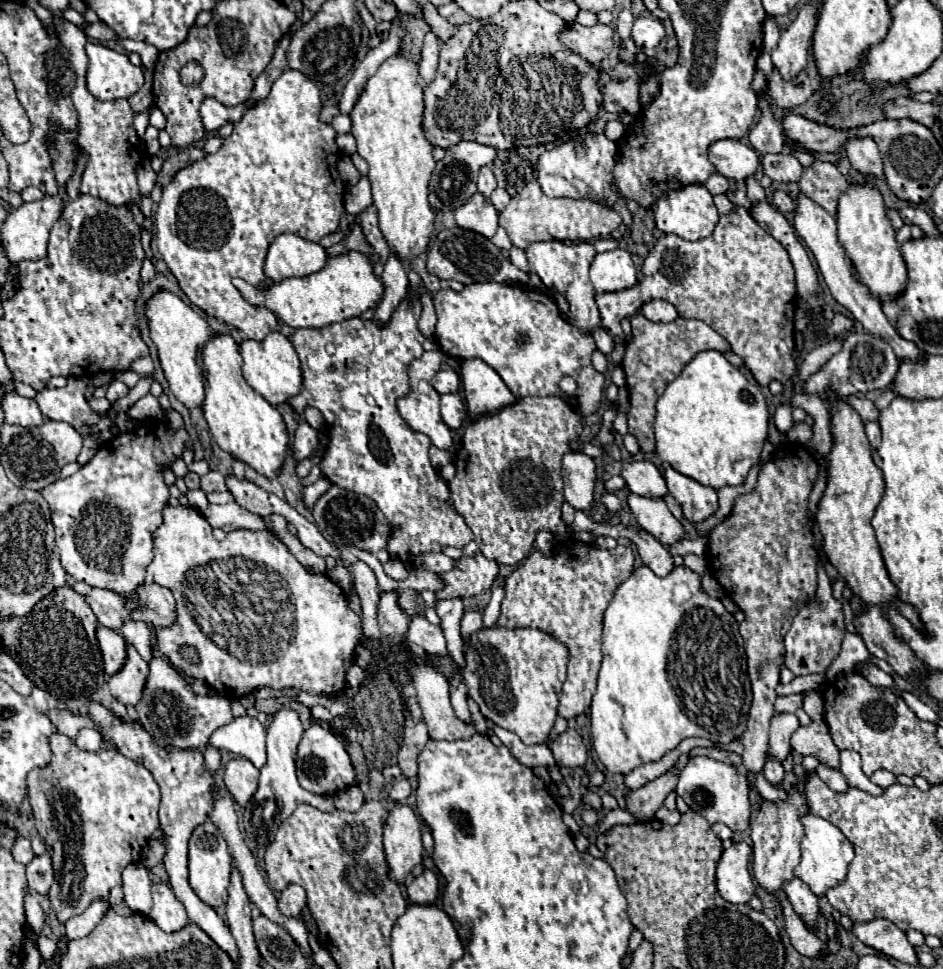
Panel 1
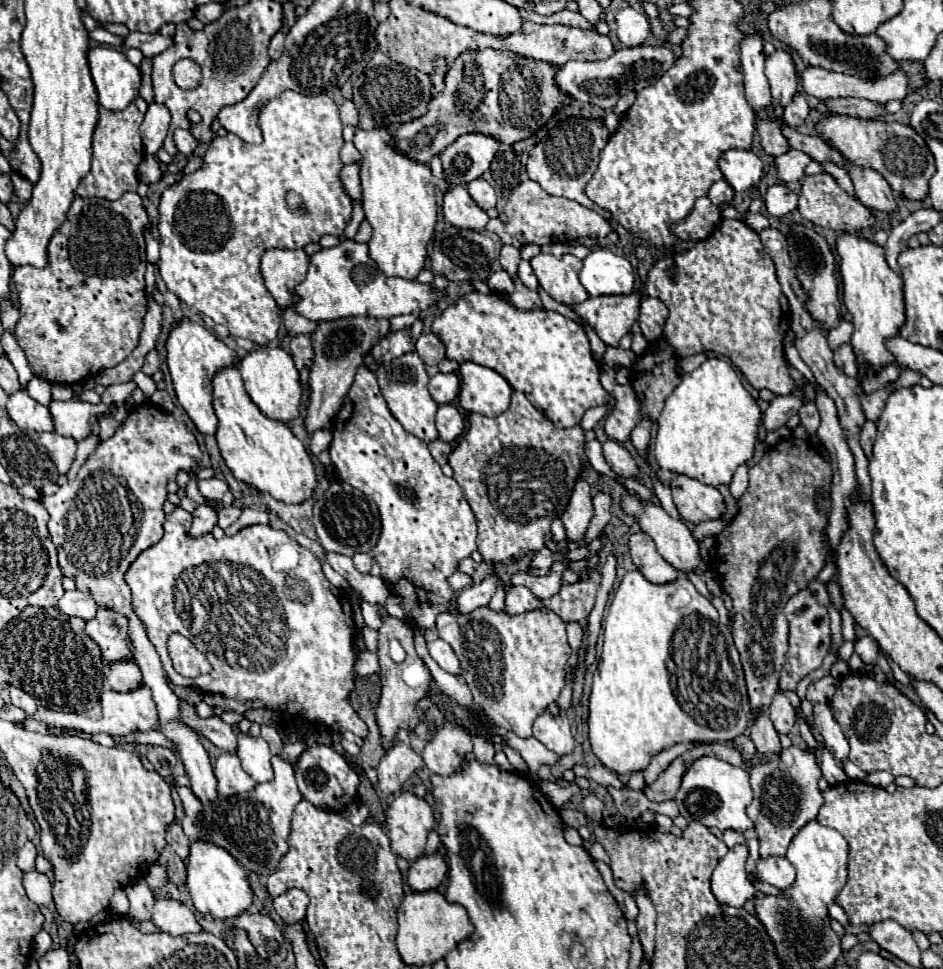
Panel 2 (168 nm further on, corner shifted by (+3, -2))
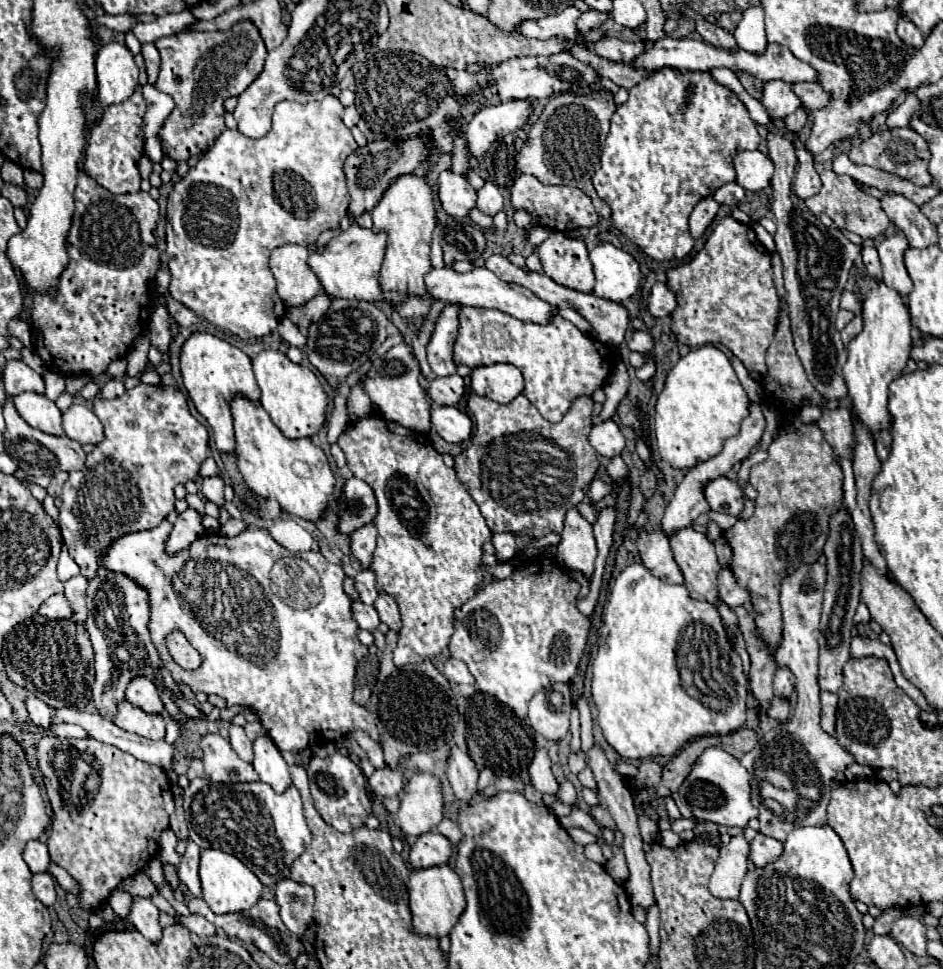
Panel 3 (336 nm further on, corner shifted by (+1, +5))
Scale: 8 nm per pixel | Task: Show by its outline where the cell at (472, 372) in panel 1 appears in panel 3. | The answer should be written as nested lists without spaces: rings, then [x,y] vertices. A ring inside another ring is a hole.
[[[509,363],[475,367],[471,373],[471,391],[495,403],[509,403],[523,391],[523,375]]]

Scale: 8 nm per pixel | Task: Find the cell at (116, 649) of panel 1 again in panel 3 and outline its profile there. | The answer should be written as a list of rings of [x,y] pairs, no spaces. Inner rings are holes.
[[[143,675],[133,677],[125,689],[125,699],[135,703],[137,707],[143,707],[143,711],[147,713],[159,713],[159,715],[165,713],[163,703],[155,691],[155,685],[149,677],[143,677]]]

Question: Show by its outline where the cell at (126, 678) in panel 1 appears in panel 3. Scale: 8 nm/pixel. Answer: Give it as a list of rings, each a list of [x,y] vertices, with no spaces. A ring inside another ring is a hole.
[[[127,699],[117,703],[117,713],[113,715],[113,723],[117,727],[121,727],[123,731],[137,733],[147,739],[163,739],[163,735],[165,735],[163,715],[147,713],[147,711],[135,707],[133,703],[129,703]]]

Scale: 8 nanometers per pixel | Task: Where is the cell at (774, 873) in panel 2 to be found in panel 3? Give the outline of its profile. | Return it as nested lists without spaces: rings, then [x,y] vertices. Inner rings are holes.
[[[759,833],[755,837],[755,841],[751,843],[749,859],[753,861],[755,867],[765,867],[765,865],[777,861],[781,855],[783,855],[783,843],[775,841],[771,837],[765,837]]]

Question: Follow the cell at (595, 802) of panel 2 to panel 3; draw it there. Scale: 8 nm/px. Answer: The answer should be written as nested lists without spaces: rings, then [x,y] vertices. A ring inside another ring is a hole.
[[[593,805],[593,807],[591,807],[591,815],[593,815],[593,819],[595,819],[601,827],[615,829],[615,821],[613,821],[611,813],[607,811],[607,807],[603,807],[603,805]]]

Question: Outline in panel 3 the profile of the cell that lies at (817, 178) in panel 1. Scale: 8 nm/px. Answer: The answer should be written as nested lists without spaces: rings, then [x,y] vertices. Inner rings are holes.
[[[825,169],[825,171],[821,173],[821,183],[823,183],[823,189],[821,189],[817,195],[805,199],[805,205],[807,205],[807,209],[809,209],[811,213],[815,213],[815,215],[825,213],[825,215],[831,217],[841,229],[853,231],[853,233],[861,235],[863,239],[877,239],[881,233],[885,233],[885,231],[889,229],[891,221],[889,221],[889,217],[885,215],[885,211],[881,209],[879,199],[869,197],[867,193],[863,193],[863,191],[855,185],[853,177],[849,177],[849,175],[837,175],[837,173],[833,173],[831,169]]]

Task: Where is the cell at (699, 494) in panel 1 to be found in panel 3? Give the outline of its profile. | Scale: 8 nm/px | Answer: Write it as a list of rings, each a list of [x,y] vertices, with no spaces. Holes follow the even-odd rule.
[[[727,477],[711,479],[705,485],[703,495],[709,507],[717,513],[723,513],[723,507],[725,507],[725,513],[731,513],[731,515],[739,515],[743,511],[743,493],[737,487],[737,483]]]

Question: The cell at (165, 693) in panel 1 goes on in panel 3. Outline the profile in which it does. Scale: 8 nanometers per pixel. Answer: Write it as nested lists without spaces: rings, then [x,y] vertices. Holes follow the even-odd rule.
[[[231,725],[229,727],[229,739],[231,739],[231,747],[233,747],[233,751],[241,757],[241,759],[245,759],[245,761],[251,761],[251,755],[253,755],[253,751],[251,751],[251,741],[249,741],[249,737],[245,735],[245,731],[243,731],[243,727],[239,727],[239,725]]]

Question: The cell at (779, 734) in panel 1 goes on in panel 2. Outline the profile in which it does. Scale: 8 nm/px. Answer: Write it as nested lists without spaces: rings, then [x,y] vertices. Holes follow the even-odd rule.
[[[781,690],[773,696],[773,702],[771,702],[767,714],[773,720],[773,726],[775,726],[775,730],[779,734],[789,732],[793,728],[793,724],[795,724],[795,708],[791,706],[789,698]]]

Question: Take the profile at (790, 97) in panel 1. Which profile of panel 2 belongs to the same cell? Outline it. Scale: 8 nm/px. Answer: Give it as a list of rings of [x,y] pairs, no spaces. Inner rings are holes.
[[[797,94],[797,96],[793,98],[793,102],[785,108],[783,120],[785,120],[789,126],[797,128],[797,126],[801,126],[801,124],[805,122],[805,118],[809,116],[809,110],[807,110],[807,108],[809,108],[809,106],[807,106],[807,98],[805,98],[803,94]]]

